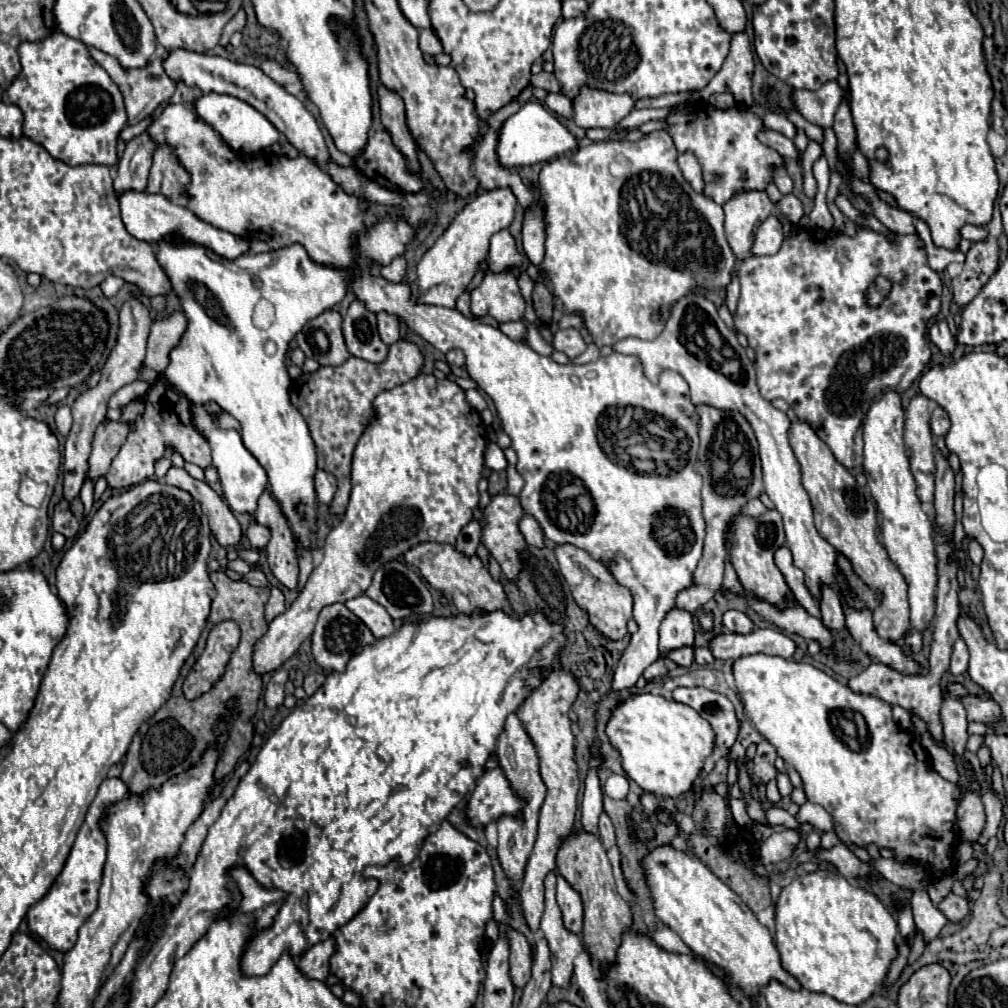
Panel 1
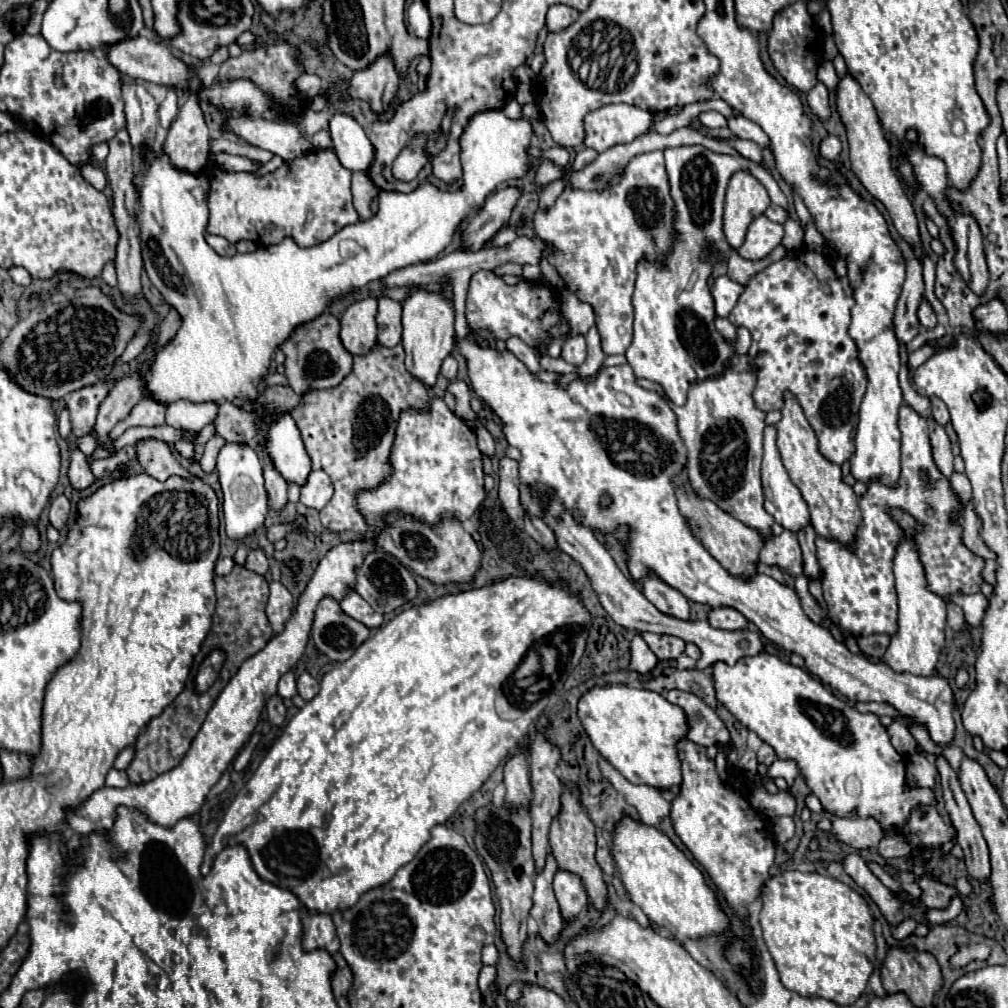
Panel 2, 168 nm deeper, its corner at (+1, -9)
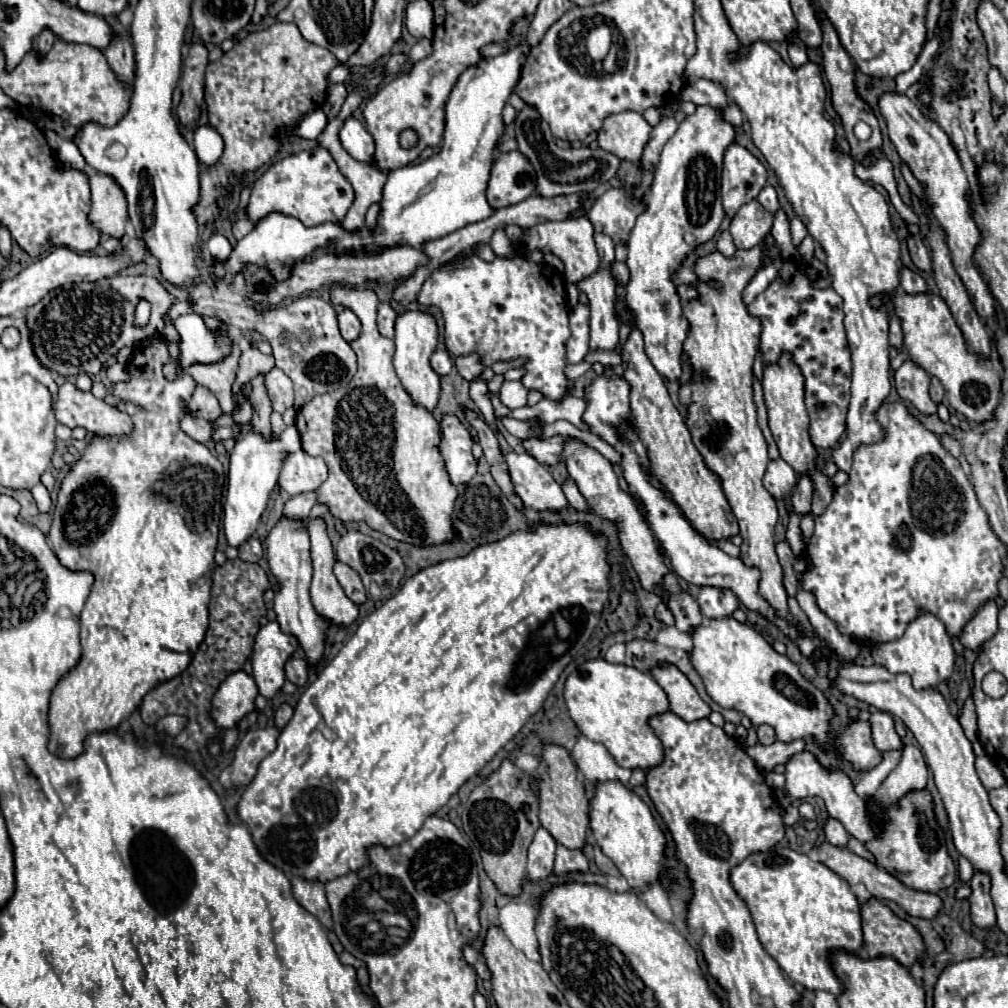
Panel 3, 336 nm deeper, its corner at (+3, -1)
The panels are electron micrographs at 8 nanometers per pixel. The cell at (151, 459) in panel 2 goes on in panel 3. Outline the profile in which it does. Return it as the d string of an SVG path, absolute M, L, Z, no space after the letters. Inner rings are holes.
M63 383L55 401L57 423L71 429L83 427L95 435L119 437L133 431L133 421L125 411L107 405L87 391L77 391L73 383Z

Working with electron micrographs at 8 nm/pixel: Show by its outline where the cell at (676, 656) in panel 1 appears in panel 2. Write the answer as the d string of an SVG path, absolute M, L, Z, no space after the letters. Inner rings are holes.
M643 633L643 639L647 641L649 649L659 659L677 659L685 651L685 643L679 637L673 635L659 635L659 633Z

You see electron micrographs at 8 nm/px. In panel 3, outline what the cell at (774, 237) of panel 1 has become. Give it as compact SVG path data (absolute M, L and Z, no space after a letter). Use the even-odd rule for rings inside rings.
M759 201L745 203L737 215L731 219L731 235L739 249L751 249L759 245L773 227L773 215L765 211Z

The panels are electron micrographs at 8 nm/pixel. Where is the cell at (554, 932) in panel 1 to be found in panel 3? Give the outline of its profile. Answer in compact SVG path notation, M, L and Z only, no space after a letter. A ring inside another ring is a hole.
M539 827L533 843L529 845L529 859L527 859L527 873L531 881L547 881L553 873L553 859L555 859L555 839Z

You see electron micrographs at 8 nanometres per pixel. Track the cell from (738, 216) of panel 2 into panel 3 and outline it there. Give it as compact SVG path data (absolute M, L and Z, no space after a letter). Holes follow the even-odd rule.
M733 143L725 151L723 161L723 209L727 217L735 217L737 209L749 201L753 201L759 191L765 187L767 171L757 157L753 157L747 149Z

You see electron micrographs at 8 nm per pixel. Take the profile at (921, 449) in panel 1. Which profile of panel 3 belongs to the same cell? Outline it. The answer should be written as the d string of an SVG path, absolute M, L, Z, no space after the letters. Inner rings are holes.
M897 401L897 403L885 403L879 413L877 413L879 423L885 427L887 439L875 445L865 445L859 447L855 451L853 457L853 469L851 469L851 481L847 481L845 485L835 489L833 501L829 503L829 507L825 509L823 515L819 515L815 519L815 531L813 537L807 543L807 559L809 559L809 569L799 577L799 585L807 591L811 591L817 599L817 605L821 607L823 613L827 613L827 617L831 617L839 631L855 637L855 639L869 639L869 641L895 641L903 635L905 627L909 625L909 621L913 621L919 615L919 609L927 609L933 615L937 615L945 627L947 633L953 635L961 635L963 625L977 613L977 609L987 601L987 599L995 599L997 597L997 581L1003 575L1003 557L1005 557L1005 545L997 539L997 535L993 535L987 515L985 511L981 511L981 507L977 505L977 495L973 491L973 485L969 483L969 479L965 477L961 465L957 459L953 459L939 443L939 437L929 431L909 409L905 403Z

